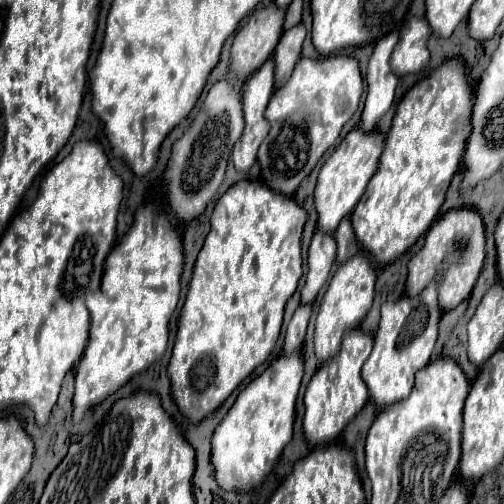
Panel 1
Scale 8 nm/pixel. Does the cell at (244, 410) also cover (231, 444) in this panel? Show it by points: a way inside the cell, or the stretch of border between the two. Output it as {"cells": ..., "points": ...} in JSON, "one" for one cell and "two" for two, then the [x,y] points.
{"cells":"one","points":[[241,426]]}

